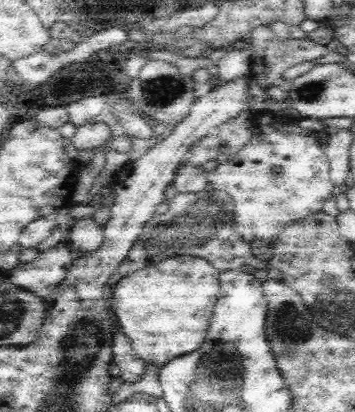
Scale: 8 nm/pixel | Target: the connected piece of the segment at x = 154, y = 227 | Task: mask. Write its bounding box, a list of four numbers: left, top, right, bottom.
[118,189,268,277]

